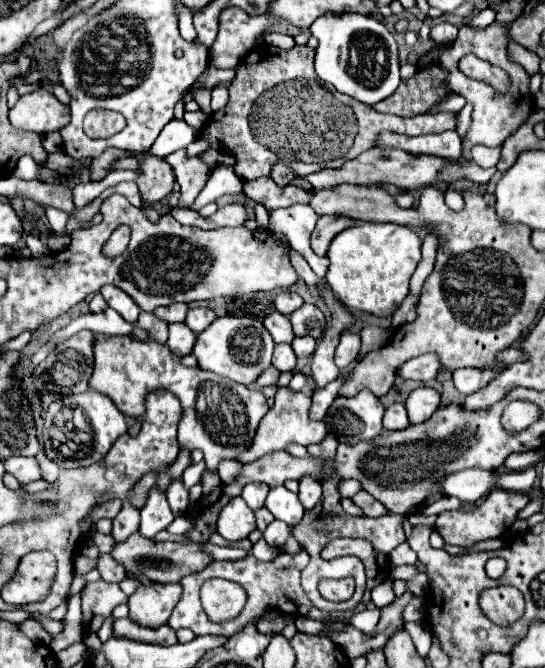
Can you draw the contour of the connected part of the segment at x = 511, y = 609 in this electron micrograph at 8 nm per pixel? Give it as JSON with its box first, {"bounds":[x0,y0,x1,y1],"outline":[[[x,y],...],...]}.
{"bounds":[479,585,524,625],"outline":[[[510,585],[483,591],[479,605],[486,617],[496,625],[512,625],[524,615],[524,597]]]}

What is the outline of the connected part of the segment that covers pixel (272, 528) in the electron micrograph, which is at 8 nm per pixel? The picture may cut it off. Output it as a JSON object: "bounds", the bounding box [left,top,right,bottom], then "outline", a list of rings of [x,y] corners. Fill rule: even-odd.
{"bounds":[264,521,290,547],"outline":[[[272,521],[268,525],[268,529],[264,531],[264,541],[270,547],[282,547],[288,537],[290,537],[290,527],[286,523],[280,523],[280,521]]]}

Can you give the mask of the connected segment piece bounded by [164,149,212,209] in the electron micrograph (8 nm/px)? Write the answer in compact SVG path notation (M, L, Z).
M178 149L164 159L172 165L172 169L176 173L176 181L180 183L180 195L182 195L180 207L188 209L194 203L194 199L198 197L198 193L204 189L212 167L208 167L208 163L204 163L198 155L188 157L186 149Z

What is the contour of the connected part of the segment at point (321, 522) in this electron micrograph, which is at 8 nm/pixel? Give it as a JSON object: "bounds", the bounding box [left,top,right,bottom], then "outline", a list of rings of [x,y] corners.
{"bounds":[292,477,406,557],"outline":[[[330,477],[326,481],[322,481],[322,497],[318,505],[310,510],[305,511],[304,519],[292,529],[292,535],[298,539],[300,545],[304,545],[304,549],[308,551],[310,557],[320,555],[320,551],[324,549],[324,545],[332,539],[338,537],[364,537],[368,541],[372,541],[372,545],[376,547],[376,551],[380,553],[390,553],[392,549],[396,549],[400,543],[406,541],[404,529],[402,529],[402,515],[384,515],[384,517],[350,517],[344,515],[342,511],[340,494],[338,493],[338,477]]]}

